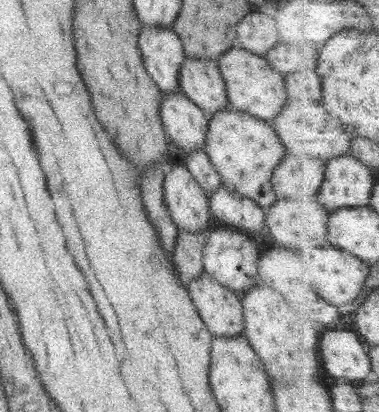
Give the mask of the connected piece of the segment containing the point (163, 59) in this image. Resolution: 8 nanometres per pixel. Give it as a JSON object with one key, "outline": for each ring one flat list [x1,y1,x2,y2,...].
{"outline":[[141,26,137,45,145,71,153,83,164,93,180,91,177,77,184,51,172,29]]}

